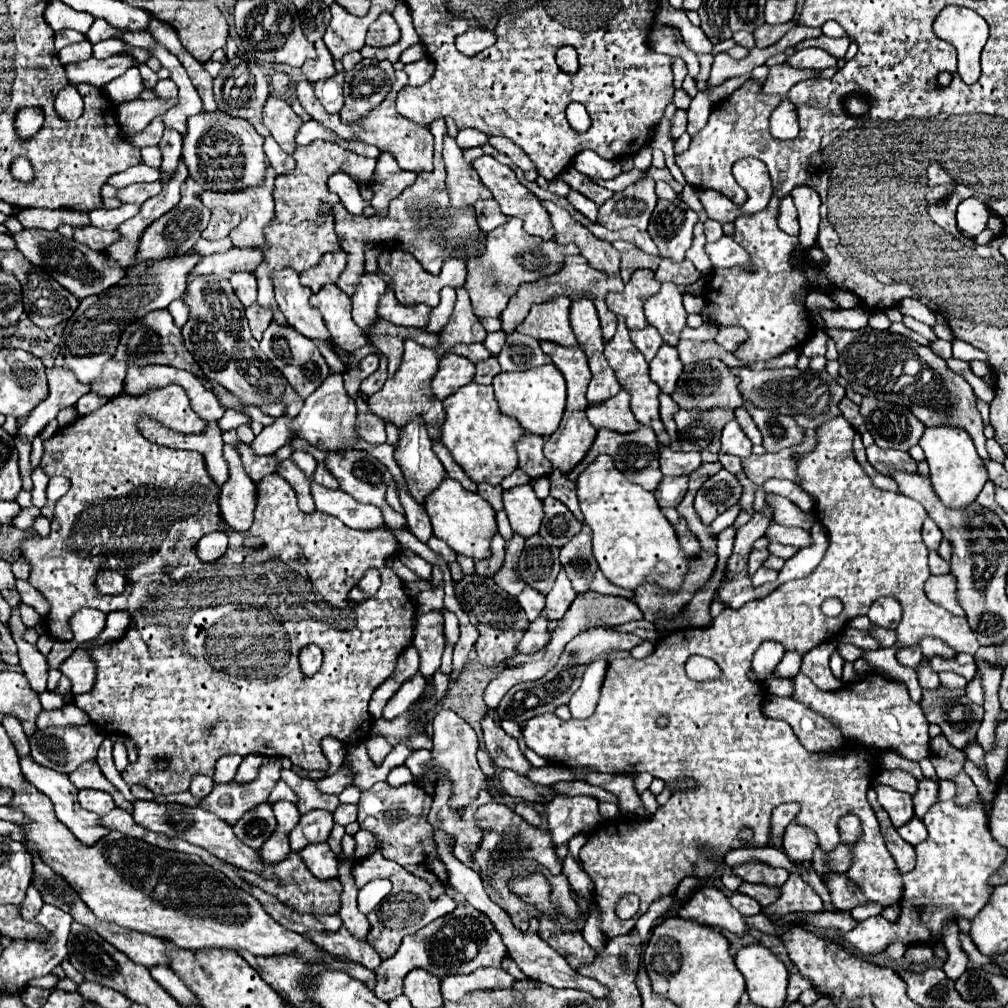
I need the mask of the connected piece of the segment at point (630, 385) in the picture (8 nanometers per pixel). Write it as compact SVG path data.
M619 320L615 336L613 336L609 342L605 342L605 356L607 356L607 360L609 360L609 366L615 370L617 378L619 378L619 384L621 384L625 390L629 390L629 394L631 394L631 410L633 410L637 422L651 426L651 428L655 430L659 442L661 442L663 446L667 446L667 444L669 444L669 436L667 436L665 428L663 428L663 424L661 424L661 418L659 418L659 400L657 400L657 396L659 396L659 386L657 386L655 382L651 382L651 378L649 378L649 366L647 366L645 358L641 356L641 352L637 352L637 346L631 342L631 338L629 338L629 328L625 326L623 320Z

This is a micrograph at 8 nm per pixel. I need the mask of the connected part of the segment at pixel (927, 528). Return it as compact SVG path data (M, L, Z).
M927 518L927 520L923 522L923 542L925 542L925 546L927 546L929 550L937 550L941 538L943 538L943 536L941 536L939 526L937 526L931 518Z

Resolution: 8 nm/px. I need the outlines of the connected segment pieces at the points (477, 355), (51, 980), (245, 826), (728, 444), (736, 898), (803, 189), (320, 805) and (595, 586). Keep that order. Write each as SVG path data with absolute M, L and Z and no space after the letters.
M473 342L473 344L457 344L457 346L453 346L453 350L451 350L451 352L459 354L459 356L465 356L465 358L469 358L471 362L485 360L485 358L489 358L489 356L491 356L491 352L485 348L485 344L483 344L483 342Z
M47 974L47 976L41 976L41 978L31 980L31 982L29 982L29 986L37 986L37 988L49 988L49 990L53 990L53 988L57 986L57 982L59 982L59 978L57 978L55 974Z
M259 804L259 808L253 808L245 812L245 816L233 826L237 838L241 838L247 846L259 848L269 834L275 830L275 816L271 804Z
M731 420L725 424L723 434L721 434L721 452L723 454L735 454L735 456L751 456L751 440L743 434L741 426Z
M735 892L729 896L729 902L743 914L743 916L755 916L761 912L761 906L751 898L751 896L745 896L741 892Z
M797 186L797 188L793 188L791 198L799 212L801 246L811 248L815 244L817 228L819 228L819 194L809 186Z
M281 770L281 780L297 794L297 808L301 814L313 809L325 809L333 813L339 806L339 798L335 794L323 794L317 788L317 782L311 778L301 778L293 770Z
M599 570L595 572L593 580L589 582L589 588L595 590L595 592L599 592L599 594L613 594L613 596L627 596L627 598L633 598L633 592L623 590L623 588L611 584L611 582L609 582L609 580L599 572Z

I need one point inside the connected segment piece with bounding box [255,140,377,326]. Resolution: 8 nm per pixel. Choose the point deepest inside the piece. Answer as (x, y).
(300, 235)

